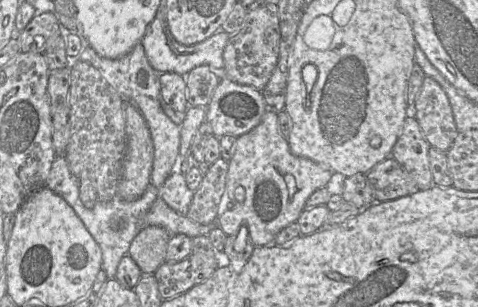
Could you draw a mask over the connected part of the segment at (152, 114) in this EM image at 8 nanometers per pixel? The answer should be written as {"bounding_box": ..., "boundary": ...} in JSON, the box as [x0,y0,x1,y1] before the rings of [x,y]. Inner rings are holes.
{"bounding_box":[69,44,180,187],"boundary":[[[137,44],[130,52],[118,59],[106,59],[99,56],[89,45],[83,46],[77,57],[69,57],[71,62],[81,60],[97,69],[107,84],[113,88],[125,102],[133,103],[144,117],[149,128],[154,148],[150,183],[161,187],[172,172],[180,144],[180,126],[174,124],[162,109],[158,73],[150,66],[144,50]]]}

